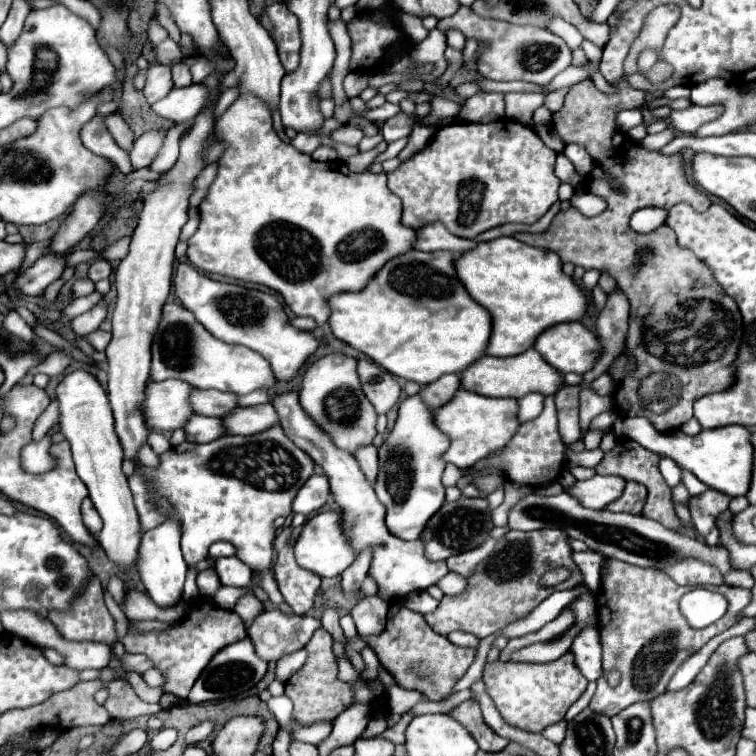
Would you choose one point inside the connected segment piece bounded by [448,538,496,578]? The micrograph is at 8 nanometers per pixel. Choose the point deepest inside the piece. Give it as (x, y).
(464, 564)

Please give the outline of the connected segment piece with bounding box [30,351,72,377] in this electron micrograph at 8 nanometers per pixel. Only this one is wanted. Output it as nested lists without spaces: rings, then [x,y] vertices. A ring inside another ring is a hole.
[[[55,351],[43,362],[38,364],[38,366],[34,366],[34,368],[30,370],[30,374],[42,372],[49,377],[60,375],[65,372],[70,362],[72,362],[72,358],[68,354],[62,351]]]

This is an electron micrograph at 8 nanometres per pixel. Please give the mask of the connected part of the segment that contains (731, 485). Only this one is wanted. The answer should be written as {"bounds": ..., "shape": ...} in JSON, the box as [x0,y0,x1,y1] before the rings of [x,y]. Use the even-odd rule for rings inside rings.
{"bounds":[612,418,754,496],"shape":[[[618,418],[616,424],[612,426],[612,432],[616,436],[624,436],[638,442],[646,450],[670,456],[678,466],[690,470],[708,488],[714,488],[728,496],[744,496],[748,492],[754,448],[750,444],[750,430],[744,426],[710,428],[710,430],[702,430],[696,436],[688,436],[688,434],[682,434],[680,430],[659,432],[646,418],[622,418],[622,420]]]}

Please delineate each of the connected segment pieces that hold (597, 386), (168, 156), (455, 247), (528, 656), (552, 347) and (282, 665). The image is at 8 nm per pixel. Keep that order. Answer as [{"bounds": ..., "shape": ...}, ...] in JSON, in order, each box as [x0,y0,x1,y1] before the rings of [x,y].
[{"bounds":[592,374,614,396],"shape":[[[602,374],[600,378],[594,380],[592,388],[594,388],[601,396],[612,396],[614,393],[614,382],[612,382],[610,374]]]},{"bounds":[150,124,190,172],"shape":[[[176,124],[174,128],[168,130],[168,136],[164,140],[164,146],[160,148],[158,156],[154,158],[154,162],[150,164],[152,170],[158,170],[158,172],[166,172],[172,168],[172,164],[176,164],[178,160],[178,142],[182,140],[182,136],[188,132],[190,124]]]},{"bounds":[414,224,476,252],"shape":[[[424,224],[424,228],[418,228],[418,236],[414,242],[416,250],[424,252],[436,252],[436,250],[448,250],[448,252],[466,252],[476,246],[476,240],[452,236],[444,224]]]},{"bounds":[511,628,576,662],"shape":[[[570,628],[560,640],[554,640],[554,642],[546,642],[546,644],[532,644],[528,648],[522,648],[522,650],[516,650],[511,655],[511,661],[513,662],[552,662],[556,658],[560,658],[568,646],[570,646],[570,638],[576,634],[576,628]]]},{"bounds":[534,322,600,374],"shape":[[[562,322],[544,330],[534,348],[560,374],[590,370],[598,358],[600,342],[580,322]]]},{"bounds":[276,650,306,682],"shape":[[[298,650],[294,654],[288,654],[288,656],[282,656],[278,662],[276,662],[276,680],[280,682],[286,682],[288,676],[282,676],[282,674],[288,674],[288,672],[296,672],[306,660],[306,650]]]}]

